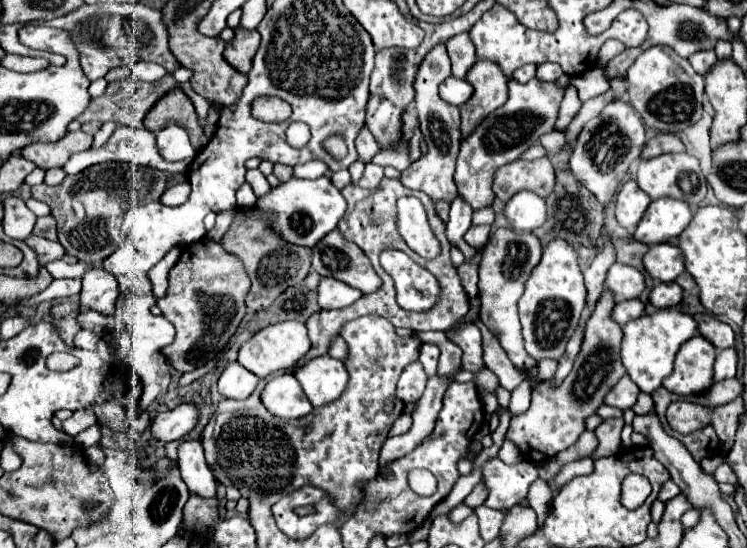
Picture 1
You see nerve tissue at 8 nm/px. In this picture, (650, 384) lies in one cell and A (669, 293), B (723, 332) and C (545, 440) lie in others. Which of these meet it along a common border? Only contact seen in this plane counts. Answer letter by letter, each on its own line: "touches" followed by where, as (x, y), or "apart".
A: touches (666, 308)
B: touches (695, 323)
C: touches (620, 351)

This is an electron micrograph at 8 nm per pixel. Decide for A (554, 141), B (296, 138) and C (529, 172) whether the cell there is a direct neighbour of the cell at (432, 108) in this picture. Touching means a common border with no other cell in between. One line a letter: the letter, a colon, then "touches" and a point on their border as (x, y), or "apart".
A: apart
B: apart
C: apart

